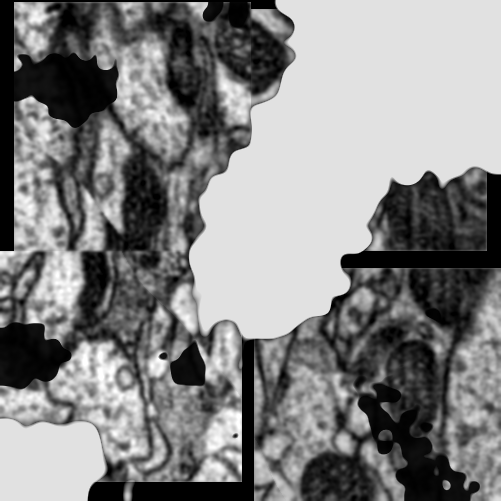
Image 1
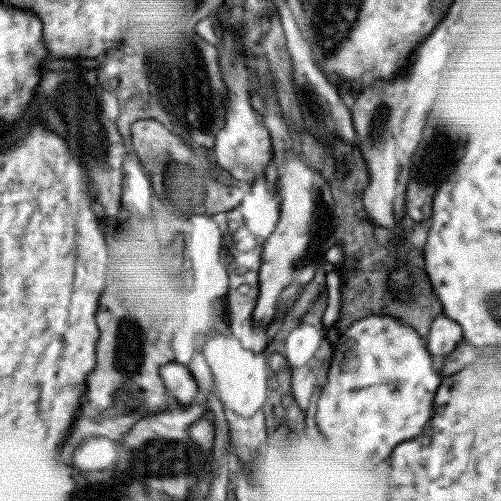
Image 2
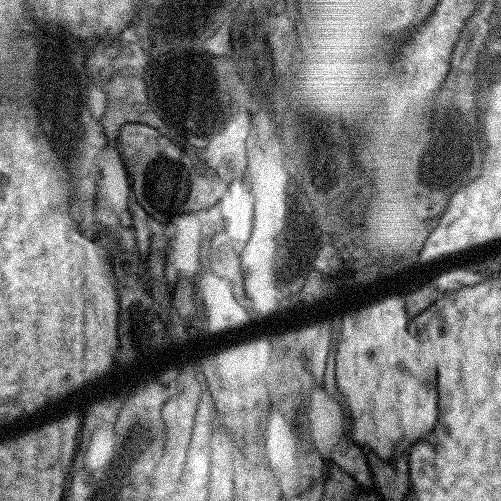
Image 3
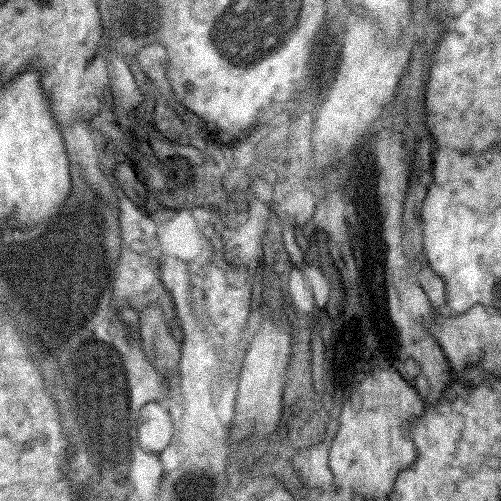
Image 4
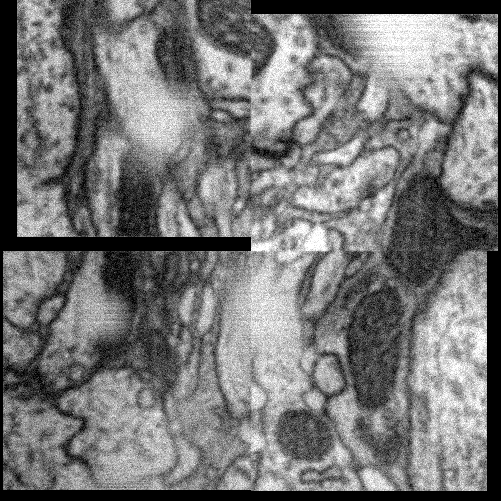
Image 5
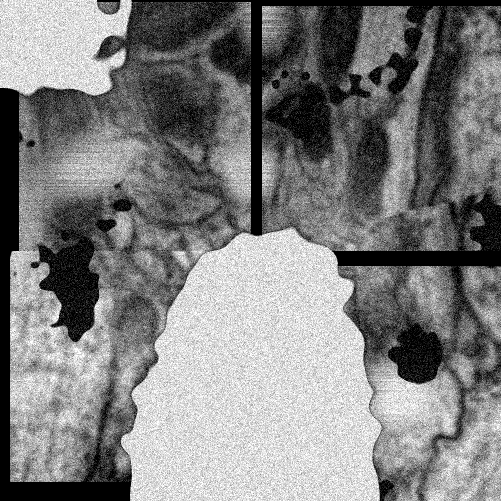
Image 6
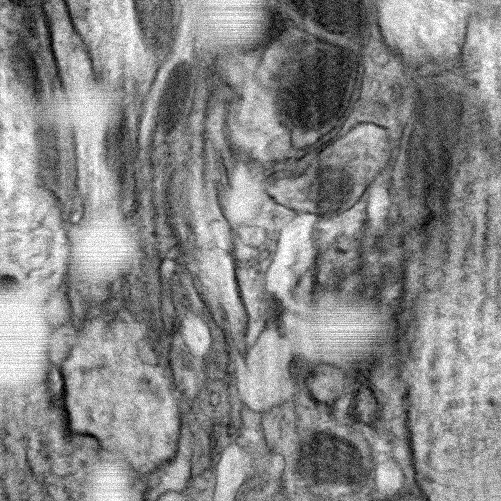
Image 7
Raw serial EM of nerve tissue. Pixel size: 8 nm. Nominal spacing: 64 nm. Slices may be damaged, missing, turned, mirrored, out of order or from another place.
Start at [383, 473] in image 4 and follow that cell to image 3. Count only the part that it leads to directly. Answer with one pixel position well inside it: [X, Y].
[388, 352]

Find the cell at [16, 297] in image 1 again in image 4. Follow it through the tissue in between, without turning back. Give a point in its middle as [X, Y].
[432, 285]

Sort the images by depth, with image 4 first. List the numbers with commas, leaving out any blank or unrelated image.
4, 5, 1, 6, 7, 2, 3

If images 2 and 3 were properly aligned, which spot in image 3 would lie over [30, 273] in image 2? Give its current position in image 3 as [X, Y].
[41, 317]

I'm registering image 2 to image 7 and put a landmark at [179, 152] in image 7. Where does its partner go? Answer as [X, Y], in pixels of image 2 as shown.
[316, 170]

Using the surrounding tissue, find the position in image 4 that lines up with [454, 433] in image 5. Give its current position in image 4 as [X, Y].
[31, 481]

